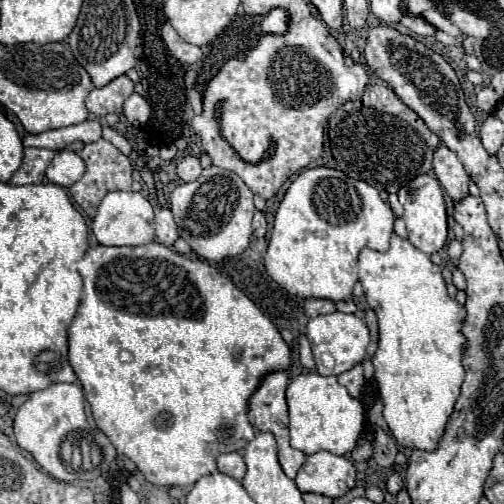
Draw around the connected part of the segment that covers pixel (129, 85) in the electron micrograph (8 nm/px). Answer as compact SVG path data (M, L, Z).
M121 75L121 77L115 77L105 87L95 87L87 95L85 105L97 117L103 117L107 113L117 113L119 115L123 111L123 101L131 93L133 93L133 81L127 75Z

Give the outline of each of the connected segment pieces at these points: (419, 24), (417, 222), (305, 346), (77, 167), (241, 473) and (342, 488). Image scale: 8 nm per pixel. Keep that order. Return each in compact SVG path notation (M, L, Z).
M405 13L401 17L401 25L407 27L409 31L417 33L417 35L435 35L435 27L429 25L425 19L421 19L419 15L411 15L411 13Z
M419 175L399 190L399 203L403 205L403 220L407 225L407 239L427 255L437 253L447 241L447 209L439 181L433 175Z
M305 335L298 339L298 352L301 364L308 369L315 369L315 361L312 355L311 345Z
M61 149L55 153L49 169L47 169L47 179L55 185L69 187L77 183L85 173L85 163L83 159L69 149Z
M225 453L217 457L217 469L237 481L245 477L245 461L241 453Z
M319 451L301 465L295 483L301 493L319 493L325 497L343 497L355 487L355 467L347 457Z

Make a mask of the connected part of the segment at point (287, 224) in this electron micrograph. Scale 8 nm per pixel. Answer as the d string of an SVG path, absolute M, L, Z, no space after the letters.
M315 167L303 171L285 193L277 213L265 253L265 269L273 281L277 281L289 295L309 299L347 301L353 297L353 285L357 283L357 255L363 247L377 251L389 249L389 237L393 233L393 211L379 197L379 191L365 181L347 177L343 171L329 167Z

